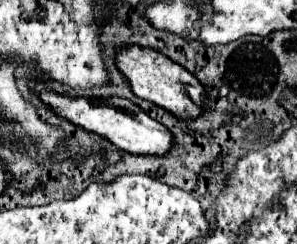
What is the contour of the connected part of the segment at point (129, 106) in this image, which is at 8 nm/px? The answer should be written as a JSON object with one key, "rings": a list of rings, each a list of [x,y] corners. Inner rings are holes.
{"rings":[[[30,82],[30,88],[36,94],[40,94],[42,102],[48,104],[58,116],[68,118],[72,124],[82,126],[90,132],[106,136],[110,142],[114,142],[124,152],[130,152],[136,156],[166,156],[174,148],[174,136],[170,134],[170,130],[158,120],[150,118],[140,106],[136,106],[134,102],[126,98],[100,98],[100,100],[68,98],[68,96],[54,94],[44,84],[36,84],[36,82]]]}

